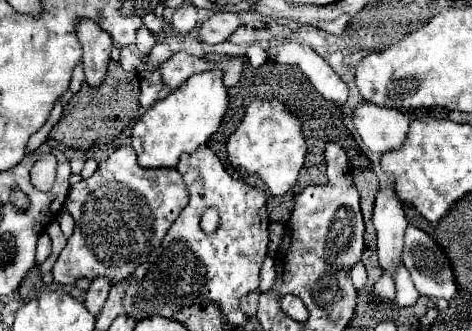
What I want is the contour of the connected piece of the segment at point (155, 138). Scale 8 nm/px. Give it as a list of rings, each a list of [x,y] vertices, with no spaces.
[[[203,71],[191,75],[177,91],[149,107],[133,127],[131,147],[137,151],[143,167],[175,167],[181,153],[191,153],[203,145],[221,125],[229,105],[229,93],[223,85],[223,71]]]

